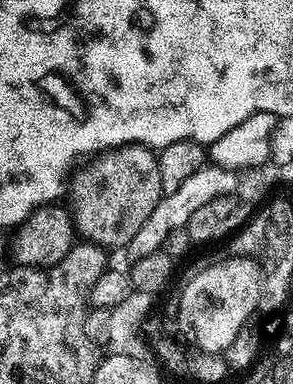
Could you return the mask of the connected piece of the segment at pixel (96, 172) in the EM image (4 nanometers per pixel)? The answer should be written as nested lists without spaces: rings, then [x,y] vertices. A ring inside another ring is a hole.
[[[123,143],[121,147],[99,152],[85,162],[88,163],[85,167],[77,166],[71,172],[66,187],[66,203],[79,238],[81,235],[100,247],[127,248],[134,233],[142,229],[146,217],[154,213],[154,205],[158,205],[164,195],[156,156],[153,148],[142,143]]]

